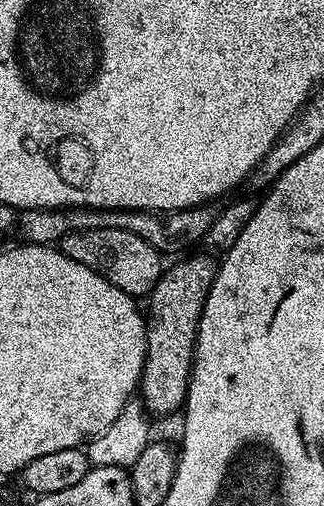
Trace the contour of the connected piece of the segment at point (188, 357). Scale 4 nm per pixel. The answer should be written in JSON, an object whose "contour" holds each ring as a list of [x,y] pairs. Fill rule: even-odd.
{"contour":[[[186,257],[179,259],[184,259],[184,261],[179,261],[176,265],[168,264],[164,268],[163,274],[157,279],[157,283],[151,288],[151,292],[145,301],[145,304],[148,305],[148,309],[145,309],[147,358],[143,364],[143,373],[139,377],[138,392],[141,394],[142,404],[148,414],[151,415],[175,412],[178,414],[186,406],[191,368],[195,362],[195,340],[199,330],[201,311],[205,307],[205,299],[209,295],[211,284],[215,278],[216,258]]]}

